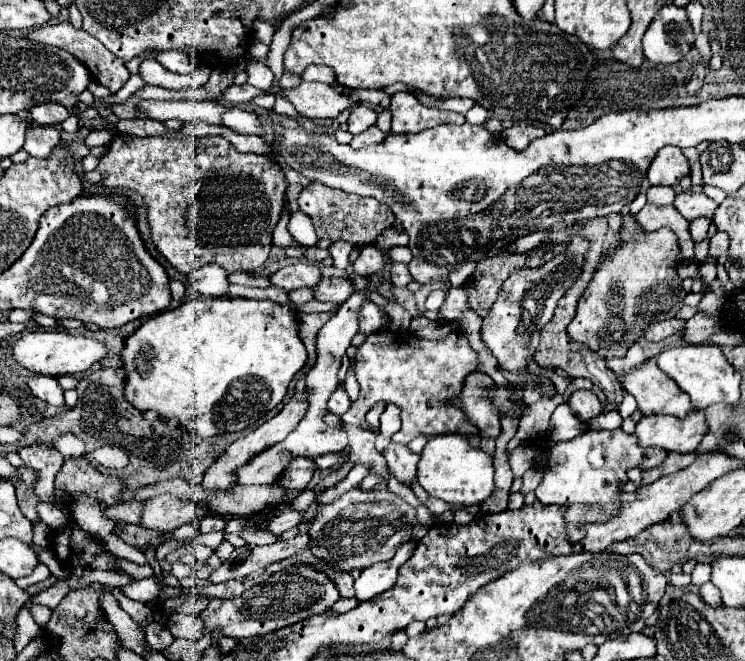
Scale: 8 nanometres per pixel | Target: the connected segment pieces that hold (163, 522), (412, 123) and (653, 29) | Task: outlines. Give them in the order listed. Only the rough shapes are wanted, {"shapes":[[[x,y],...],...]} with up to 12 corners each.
{"shapes":[[[159,495],[145,501],[141,527],[171,533],[199,519],[193,507]],[[413,93],[391,97],[393,133],[419,133],[443,123],[461,113],[419,103]],[[665,5],[643,37],[643,55],[673,65],[693,47],[687,11]]]}

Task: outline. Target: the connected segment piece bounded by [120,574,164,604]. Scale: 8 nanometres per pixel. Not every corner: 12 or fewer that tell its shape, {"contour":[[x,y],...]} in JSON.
{"contour":[[154,577],[120,589],[128,598],[146,604],[158,598],[161,589]]}

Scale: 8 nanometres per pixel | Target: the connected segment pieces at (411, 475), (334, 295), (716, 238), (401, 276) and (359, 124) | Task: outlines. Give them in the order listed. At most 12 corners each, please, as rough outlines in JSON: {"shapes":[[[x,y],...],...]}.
{"shapes":[[[407,445],[385,447],[389,473],[411,485],[419,455]],[[321,279],[315,301],[343,303],[351,297],[349,279]],[[723,233],[711,237],[709,255],[719,257],[729,249]],[[405,263],[391,265],[395,287],[413,281]],[[355,105],[349,115],[349,133],[357,135],[375,125],[377,111]]]}

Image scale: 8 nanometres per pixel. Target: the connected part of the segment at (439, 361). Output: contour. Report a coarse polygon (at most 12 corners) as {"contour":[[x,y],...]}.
{"contour":[[463,333],[369,335],[355,355],[365,427],[379,401],[401,439],[479,433],[451,405],[477,369]]}

